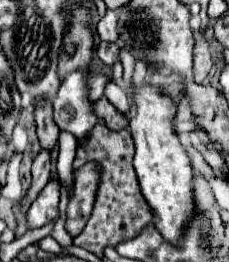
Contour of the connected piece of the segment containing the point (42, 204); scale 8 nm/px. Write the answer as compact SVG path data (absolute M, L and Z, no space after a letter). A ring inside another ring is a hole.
M50 180L46 188L38 194L38 200L28 210L28 228L36 230L48 222L58 220L58 200L60 200L60 184Z

